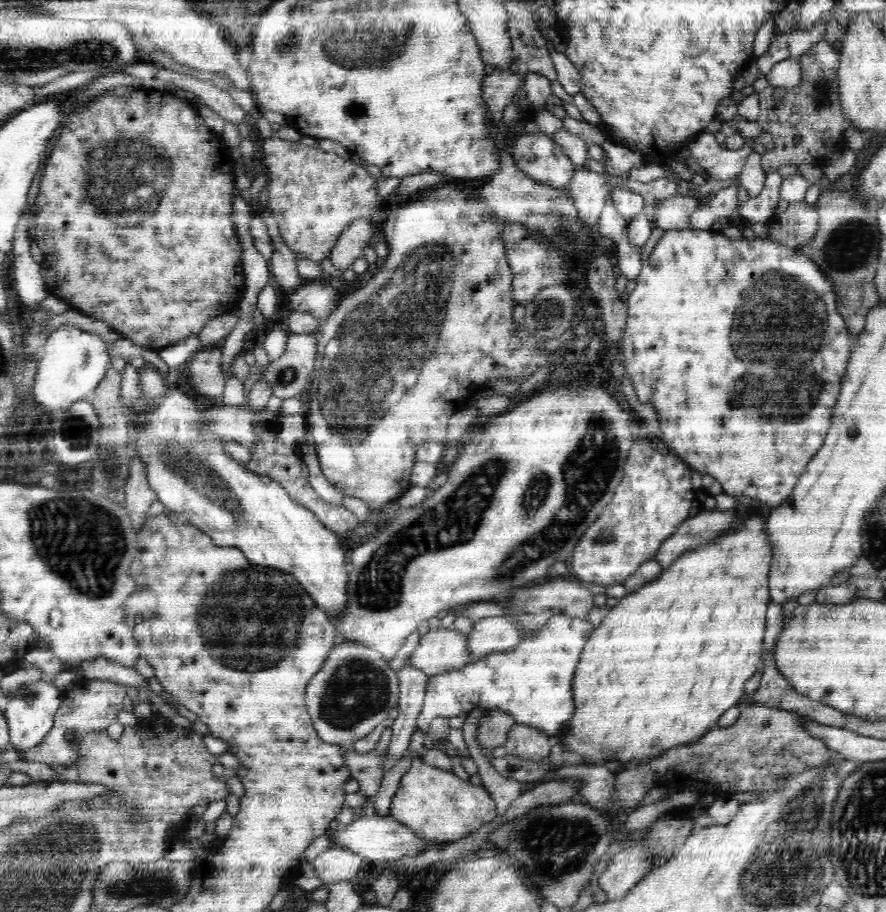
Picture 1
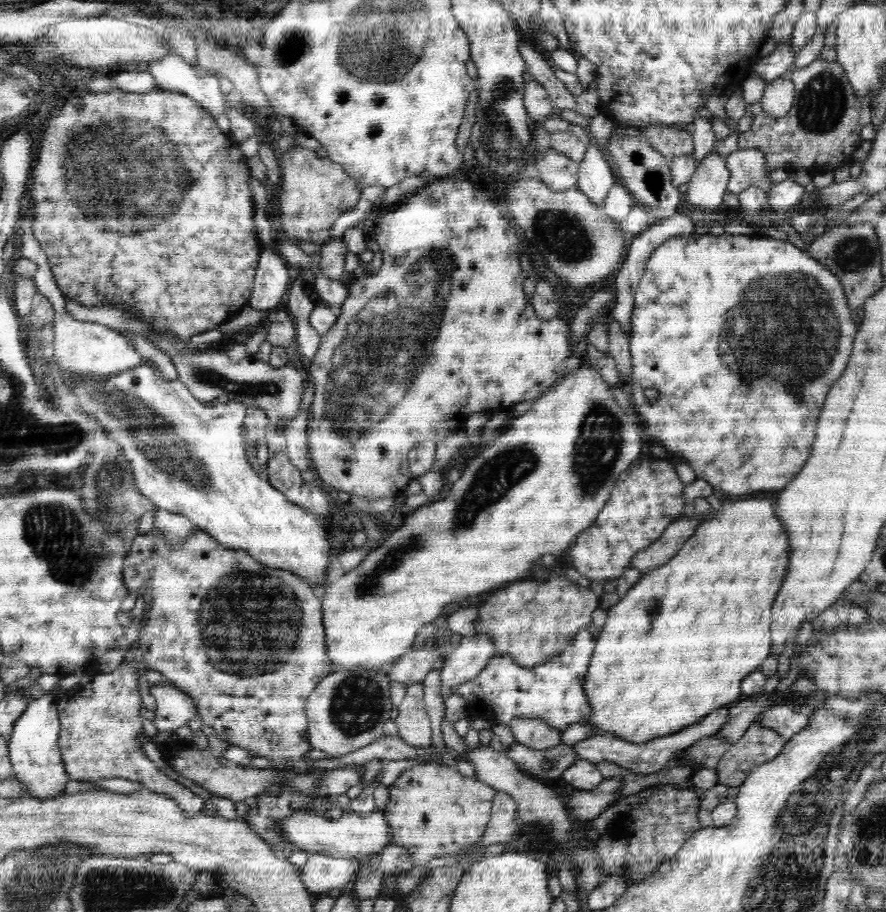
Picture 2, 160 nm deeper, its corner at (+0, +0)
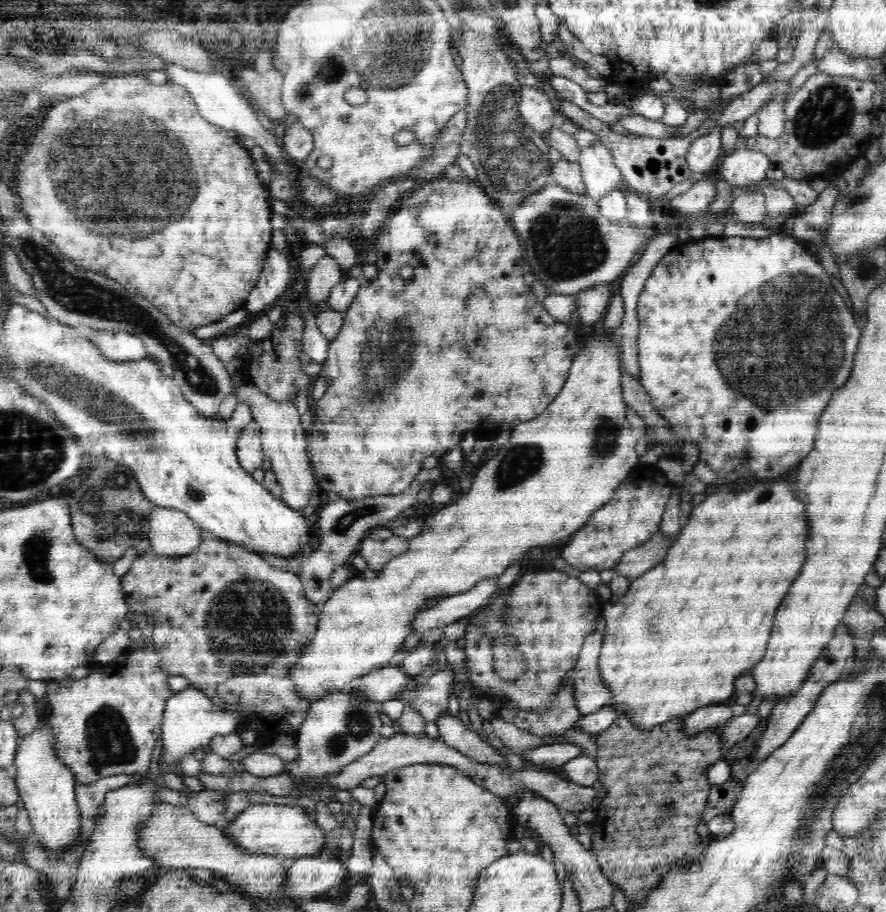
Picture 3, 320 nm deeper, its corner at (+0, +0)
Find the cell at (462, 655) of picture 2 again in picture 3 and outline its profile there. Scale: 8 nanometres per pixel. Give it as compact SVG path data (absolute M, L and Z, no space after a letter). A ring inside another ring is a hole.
M446 667L446 669L438 670L438 672L436 672L436 674L433 674L428 680L426 680L426 682L423 682L423 685L422 685L422 683L420 683L419 685L416 685L416 681L414 681L414 680L408 681L405 684L405 687L399 692L399 695L397 696L397 698L398 698L398 700L401 700L404 705L411 704L411 706L415 706L415 709L425 718L426 721L435 722L435 720L440 715L443 715L444 713L448 713L448 699L451 694L454 694L451 684L454 684L454 682L456 682L456 681L458 681L458 684L462 684L462 682L459 682L459 680L457 680L457 676L454 674L454 671L451 670L451 668Z

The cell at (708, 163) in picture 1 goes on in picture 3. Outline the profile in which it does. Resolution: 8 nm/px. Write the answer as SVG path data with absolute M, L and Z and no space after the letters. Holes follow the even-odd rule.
M695 176L692 186L669 200L669 205L680 214L704 214L716 195L714 176L701 179Z

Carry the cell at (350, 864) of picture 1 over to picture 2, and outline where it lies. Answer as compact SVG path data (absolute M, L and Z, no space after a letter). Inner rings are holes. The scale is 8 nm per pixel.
M314 853L300 868L301 881L311 894L323 893L348 884L358 871L359 862L334 858L325 854Z

